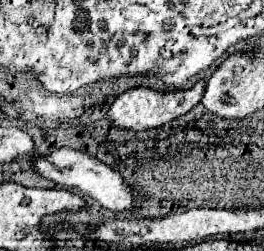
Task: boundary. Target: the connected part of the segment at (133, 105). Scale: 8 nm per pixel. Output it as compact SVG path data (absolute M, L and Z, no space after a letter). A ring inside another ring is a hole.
M204 80L196 82L194 88L190 90L170 90L170 92L156 92L150 88L132 88L124 94L120 94L114 104L108 110L108 118L112 120L112 124L120 130L132 130L132 132L142 132L142 130L150 130L150 128L160 128L176 118L180 118L182 114L186 114L188 110L192 110L200 98L204 94Z

